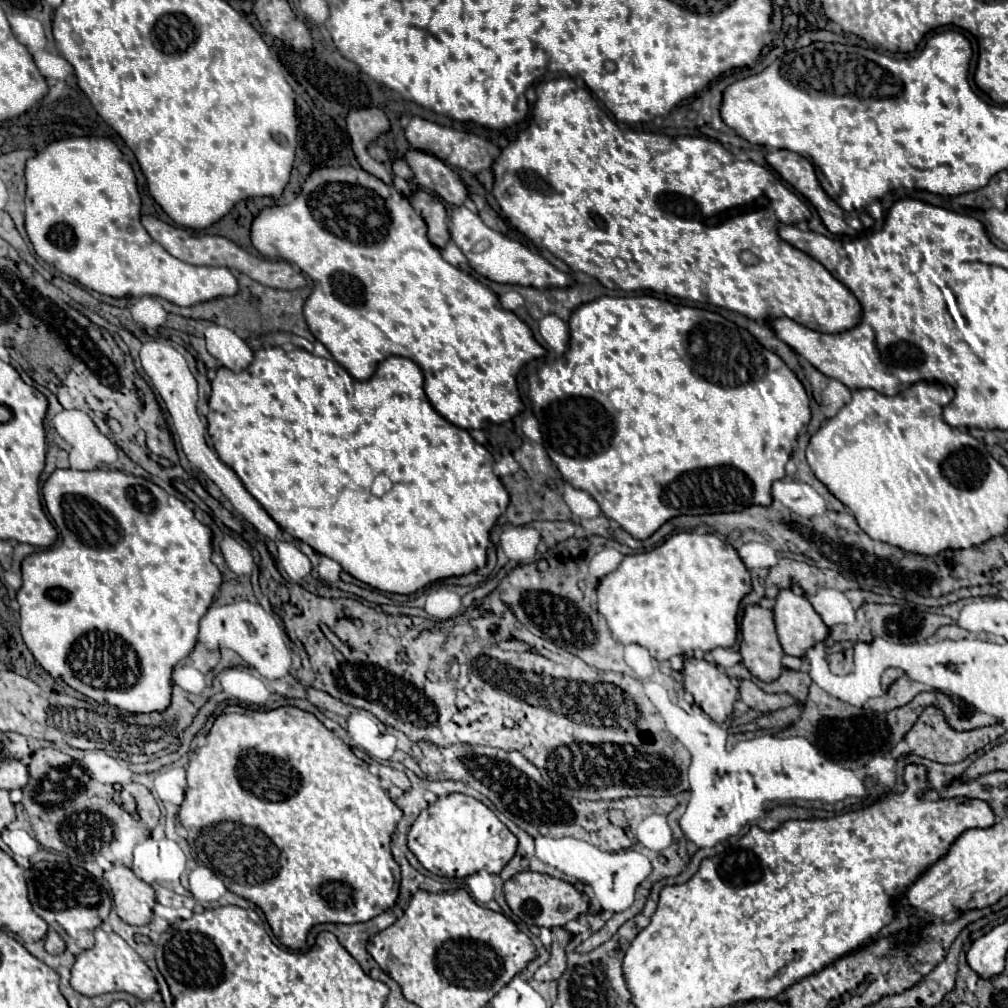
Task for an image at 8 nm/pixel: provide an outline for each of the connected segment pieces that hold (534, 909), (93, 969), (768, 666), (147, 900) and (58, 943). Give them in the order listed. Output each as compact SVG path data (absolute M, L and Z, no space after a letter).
M518 872L518 876L506 880L504 898L510 910L528 926L544 926L544 928L564 928L570 920L578 918L588 910L588 898L580 894L570 882L540 874L540 872Z
M102 928L94 930L96 944L90 950L84 950L76 956L72 966L70 986L84 996L102 996L108 992L128 992L138 1000L150 1000L158 992L158 984L154 980L152 970L146 962L114 932L104 932Z
M758 604L748 606L742 618L742 644L740 644L742 662L746 668L764 682L774 682L782 672L782 656L774 614L768 608Z
M122 864L104 872L116 904L118 916L134 926L144 926L152 920L152 908L156 904L154 888L134 876L134 872Z
M48 932L46 934L46 952L48 954L62 954L64 952L64 940L58 936L58 932Z

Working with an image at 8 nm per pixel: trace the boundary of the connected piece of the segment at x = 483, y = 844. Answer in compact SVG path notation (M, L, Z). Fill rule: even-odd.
M448 794L438 798L420 812L408 830L408 848L412 854L428 872L444 878L466 878L480 870L498 874L512 860L516 846L516 836L492 810L480 800L464 794Z

